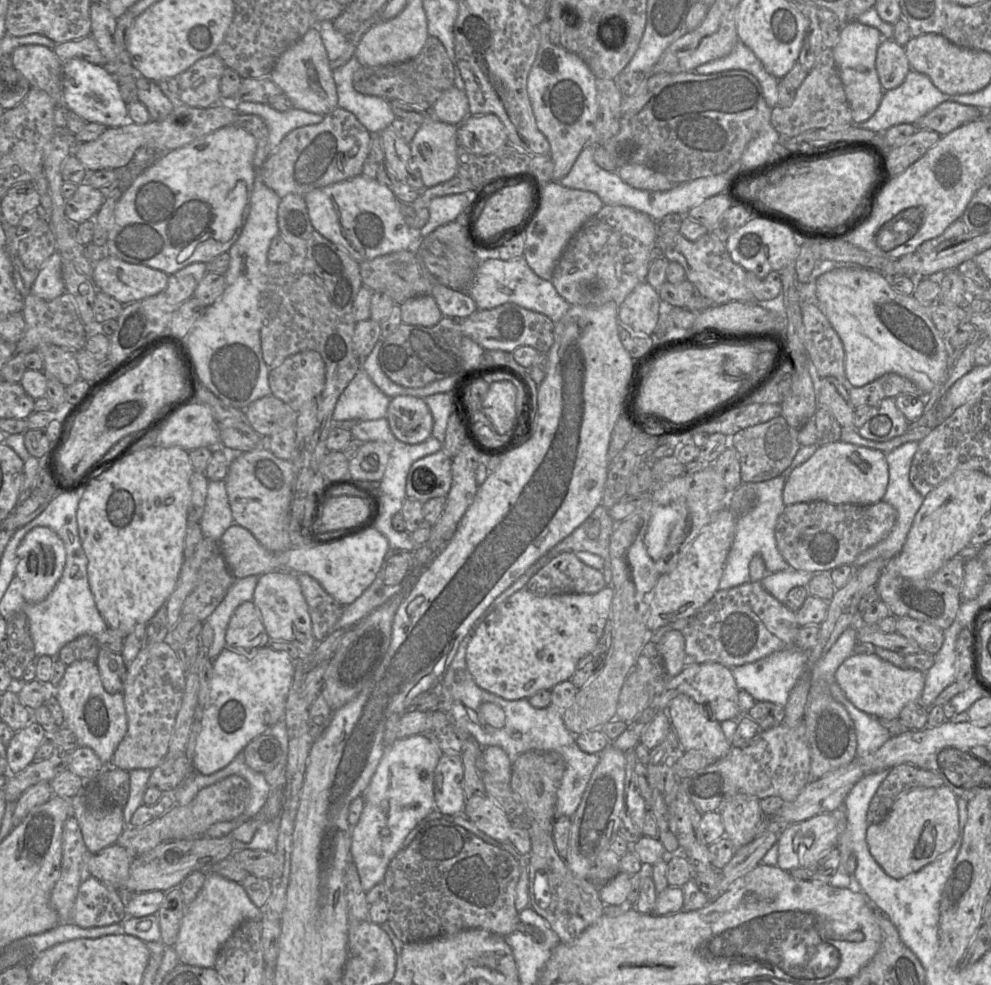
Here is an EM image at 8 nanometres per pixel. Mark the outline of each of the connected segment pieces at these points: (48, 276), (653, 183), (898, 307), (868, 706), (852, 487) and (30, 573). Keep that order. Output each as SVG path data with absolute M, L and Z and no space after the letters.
M55 251L39 269L31 293L42 299L51 300L64 292L66 290L62 278L61 256Z
M640 164L618 168L618 176L629 186L648 191L668 191L681 183L671 182L664 174Z
M837 266L825 272L816 280L816 296L818 308L825 315L837 335L839 336L845 352L845 376L853 387L863 387L887 373L899 374L912 381L924 394L929 394L938 384L945 380L948 367L949 348L944 337L936 328L932 319L925 313L918 301L912 295L903 295L894 291L889 283L889 277L877 271L860 266Z
M853 653L837 668L834 681L846 698L858 709L878 718L892 720L909 703L918 701L925 684L925 673L913 668L900 668L875 653Z
M839 440L818 446L806 462L791 472L784 485L783 502L785 506L811 501L871 505L883 501L888 480L886 454Z
M35 527L29 531L17 549L16 576L22 581L22 594L27 603L45 600L59 582L66 563L66 550L62 539L48 527Z

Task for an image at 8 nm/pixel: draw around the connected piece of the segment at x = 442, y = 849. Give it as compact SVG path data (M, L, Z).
M449 815L442 818L427 816L422 820L421 830L413 841L405 848L402 848L390 861L383 884L386 890L386 902L389 909L387 923L395 936L404 944L435 939L444 935L451 935L466 929L481 929L492 934L507 937L518 928L518 911L515 908L516 886L521 874L519 861L509 852L497 846L483 841L478 836L457 825Z

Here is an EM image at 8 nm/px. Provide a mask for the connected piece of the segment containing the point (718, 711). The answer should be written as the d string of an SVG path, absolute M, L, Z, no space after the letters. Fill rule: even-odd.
M701 663L685 666L679 674L670 677L663 691L654 696L650 704L631 722L626 730L611 745L626 752L640 743L641 733L655 715L666 711L670 701L679 694L691 697L705 710L709 710L718 722L735 720L742 716L738 704L738 687L732 674L732 669L719 663Z

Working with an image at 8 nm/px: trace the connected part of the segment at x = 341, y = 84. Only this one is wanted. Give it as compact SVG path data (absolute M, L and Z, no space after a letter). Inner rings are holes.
M379 12L372 15L368 19L361 22L358 30L353 34L349 35L349 42L346 50L344 53L336 59L337 61L343 61L343 65L335 70L332 70L333 80L336 85L336 92L338 97L338 106L349 112L353 113L358 121L371 133L371 134L380 134L385 128L391 125L393 120L396 118L395 114L393 113L389 101L378 97L378 96L371 96L371 95L364 95L357 92L353 87L353 75L354 73L362 67L361 63L355 57L355 48L358 44L359 40L361 39L362 35L374 24L377 23L379 19Z

